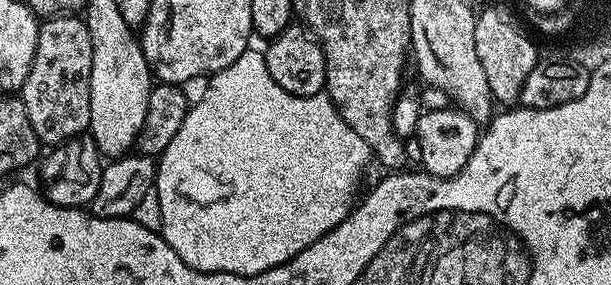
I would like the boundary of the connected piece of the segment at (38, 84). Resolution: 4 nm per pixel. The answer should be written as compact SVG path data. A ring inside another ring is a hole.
M52 16L39 25L36 56L20 91L39 143L57 146L89 129L91 68L91 34L83 17Z

